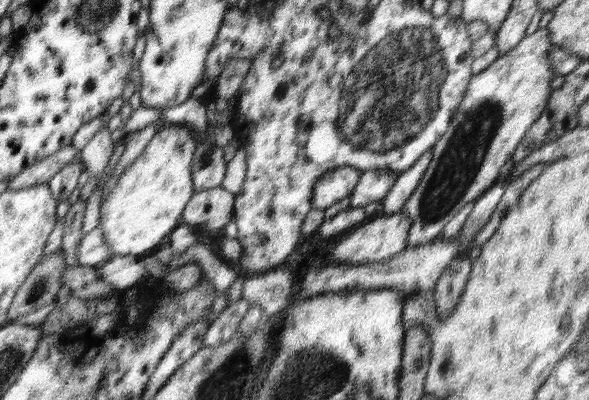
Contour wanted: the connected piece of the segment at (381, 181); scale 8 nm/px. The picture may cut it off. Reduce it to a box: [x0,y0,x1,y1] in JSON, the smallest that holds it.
[350,170,395,208]

